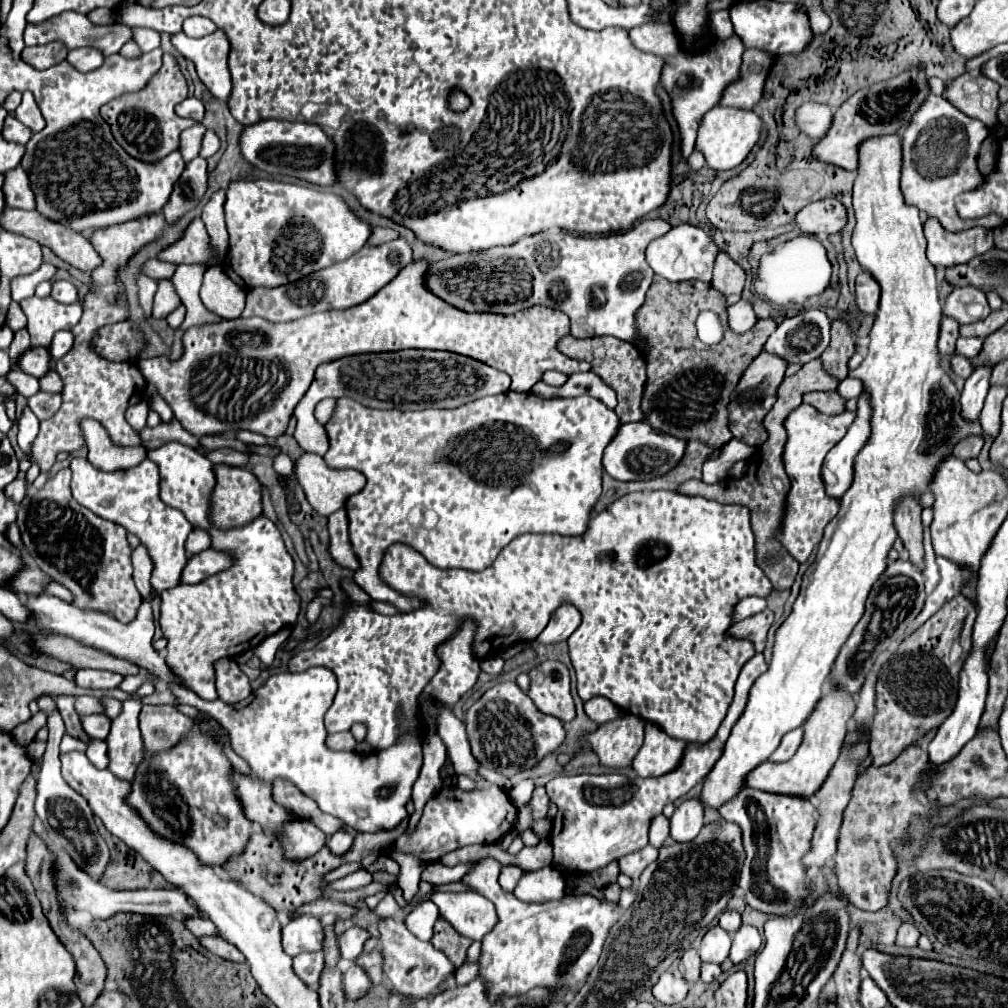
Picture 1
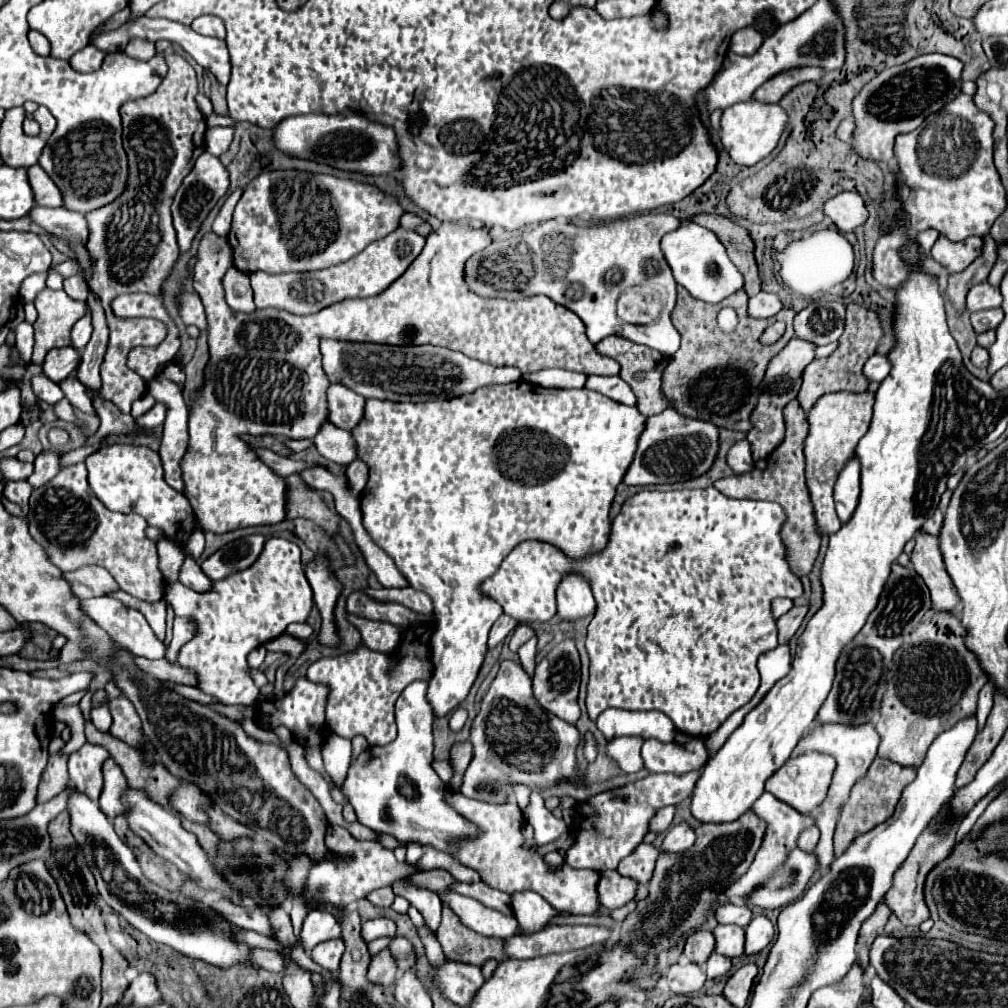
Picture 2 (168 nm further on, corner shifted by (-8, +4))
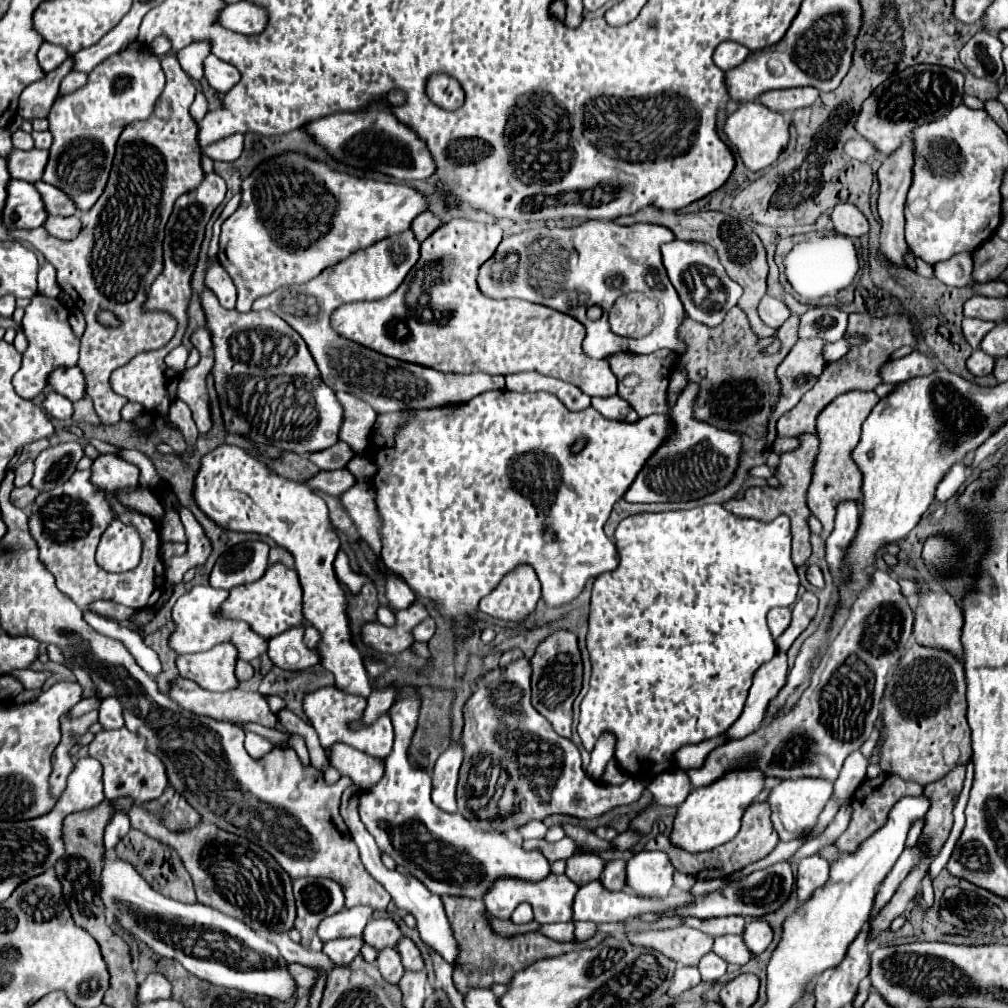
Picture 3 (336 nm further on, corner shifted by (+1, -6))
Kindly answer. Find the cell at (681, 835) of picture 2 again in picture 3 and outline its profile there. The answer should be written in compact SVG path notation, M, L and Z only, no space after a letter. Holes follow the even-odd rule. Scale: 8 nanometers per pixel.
M640 850L626 866L628 886L638 896L668 896L674 882L674 866L662 850Z

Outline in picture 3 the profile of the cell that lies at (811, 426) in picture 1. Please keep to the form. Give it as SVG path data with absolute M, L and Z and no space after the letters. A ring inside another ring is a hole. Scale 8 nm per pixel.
M846 392L838 398L834 398L820 414L816 420L816 436L820 440L818 446L818 456L814 460L814 476L806 494L808 508L812 516L816 516L822 526L824 534L830 534L834 528L834 514L836 514L836 504L842 500L860 500L860 484L862 476L858 466L854 464L850 452L860 440L860 426L874 408L874 404L880 398L874 392Z

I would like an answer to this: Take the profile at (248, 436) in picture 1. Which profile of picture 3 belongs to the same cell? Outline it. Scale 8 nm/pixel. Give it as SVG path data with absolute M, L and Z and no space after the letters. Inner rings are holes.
M338 442L326 450L312 452L310 462L314 462L320 470L338 470L338 468L346 468L346 464L352 456L354 456L354 452L348 448L348 444Z

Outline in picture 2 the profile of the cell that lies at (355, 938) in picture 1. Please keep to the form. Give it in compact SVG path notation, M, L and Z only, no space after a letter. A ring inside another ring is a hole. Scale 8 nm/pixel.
M373 918L373 920L363 922L361 934L363 934L363 940L365 942L371 942L371 940L381 938L381 936L393 938L395 936L395 930L397 930L397 926L395 926L393 920L389 920L389 918Z

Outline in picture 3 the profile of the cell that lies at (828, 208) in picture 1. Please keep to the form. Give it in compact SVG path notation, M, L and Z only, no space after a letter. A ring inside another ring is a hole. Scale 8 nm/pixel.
M838 204L832 210L830 218L834 222L836 234L850 236L850 238L858 238L858 236L868 234L868 220L854 204Z

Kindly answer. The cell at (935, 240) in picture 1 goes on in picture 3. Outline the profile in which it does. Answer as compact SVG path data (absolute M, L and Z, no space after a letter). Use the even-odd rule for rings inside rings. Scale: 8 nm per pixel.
M968 252L952 256L950 260L938 262L932 268L934 268L934 278L938 278L948 286L964 288L972 282L972 256Z

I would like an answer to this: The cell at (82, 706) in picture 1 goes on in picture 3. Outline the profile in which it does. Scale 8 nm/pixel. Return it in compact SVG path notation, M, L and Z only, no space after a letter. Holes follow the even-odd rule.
M126 728L98 732L88 748L90 756L104 766L104 794L108 800L118 796L130 796L138 804L142 804L146 800L158 798L168 786L162 760L158 760L158 756L146 750L146 742L142 736L136 736Z

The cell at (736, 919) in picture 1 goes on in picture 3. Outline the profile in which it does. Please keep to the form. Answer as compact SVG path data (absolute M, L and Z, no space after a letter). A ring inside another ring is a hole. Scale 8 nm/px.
M724 916L717 918L708 918L708 920L700 920L696 917L682 918L682 923L690 928L696 928L704 934L710 936L724 936L724 934L742 934L744 932L744 924L746 920L742 916Z

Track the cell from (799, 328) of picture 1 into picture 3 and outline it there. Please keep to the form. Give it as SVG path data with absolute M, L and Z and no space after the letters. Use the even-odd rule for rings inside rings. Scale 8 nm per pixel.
M816 306L800 316L798 336L804 340L820 338L826 342L834 342L844 336L846 324L848 324L848 314L842 312L840 308Z

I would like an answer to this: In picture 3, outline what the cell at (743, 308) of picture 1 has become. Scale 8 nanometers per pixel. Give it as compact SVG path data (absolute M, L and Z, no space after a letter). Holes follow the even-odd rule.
M764 296L760 300L760 306L758 306L758 314L760 314L760 320L766 324L766 326L772 326L772 328L778 328L784 324L784 320L790 316L790 310L786 308L786 304L778 298L772 298L772 296Z

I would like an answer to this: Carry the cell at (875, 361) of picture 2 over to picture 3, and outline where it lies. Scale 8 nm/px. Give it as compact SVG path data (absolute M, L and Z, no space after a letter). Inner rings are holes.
M912 352L904 358L888 360L882 366L880 376L882 376L882 384L896 384L896 382L908 380L908 378L914 378L914 376L930 374L930 372L934 372L934 364L924 354Z

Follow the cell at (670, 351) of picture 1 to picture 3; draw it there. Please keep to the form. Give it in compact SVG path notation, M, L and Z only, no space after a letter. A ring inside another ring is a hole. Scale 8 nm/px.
M738 306L726 314L718 328L706 328L706 324L698 324L690 320L690 316L684 316L682 328L678 328L678 338L686 344L686 352L680 354L676 370L684 370L688 384L698 384L700 388L694 400L694 418L714 428L748 434L752 438L764 438L766 422L774 410L780 390L776 366L798 340L798 322L798 316L790 316L778 328L776 336L782 340L782 348L778 354L766 356L762 354L762 348L768 346L772 338L758 338L752 332L746 314Z

